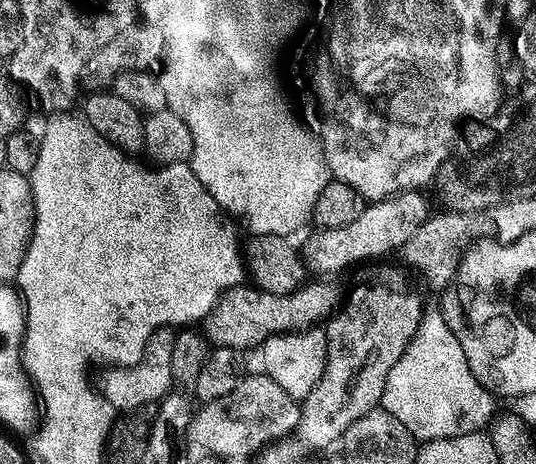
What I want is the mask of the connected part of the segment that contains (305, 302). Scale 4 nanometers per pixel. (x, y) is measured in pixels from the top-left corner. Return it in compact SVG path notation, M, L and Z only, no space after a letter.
M308 284L296 288L291 294L267 294L252 286L229 288L218 297L213 309L205 316L205 340L213 348L256 349L272 336L318 327L338 311L337 288L333 284Z

